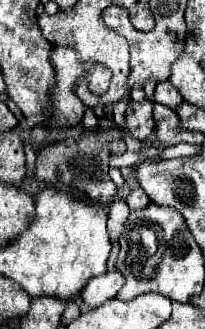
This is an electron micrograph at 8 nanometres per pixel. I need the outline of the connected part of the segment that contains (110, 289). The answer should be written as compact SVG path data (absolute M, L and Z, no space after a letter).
M117 269L107 271L101 277L91 277L87 281L85 289L81 291L81 299L85 301L85 305L97 307L97 305L105 303L107 299L115 297L117 291L123 287L123 281L125 281L125 277Z

